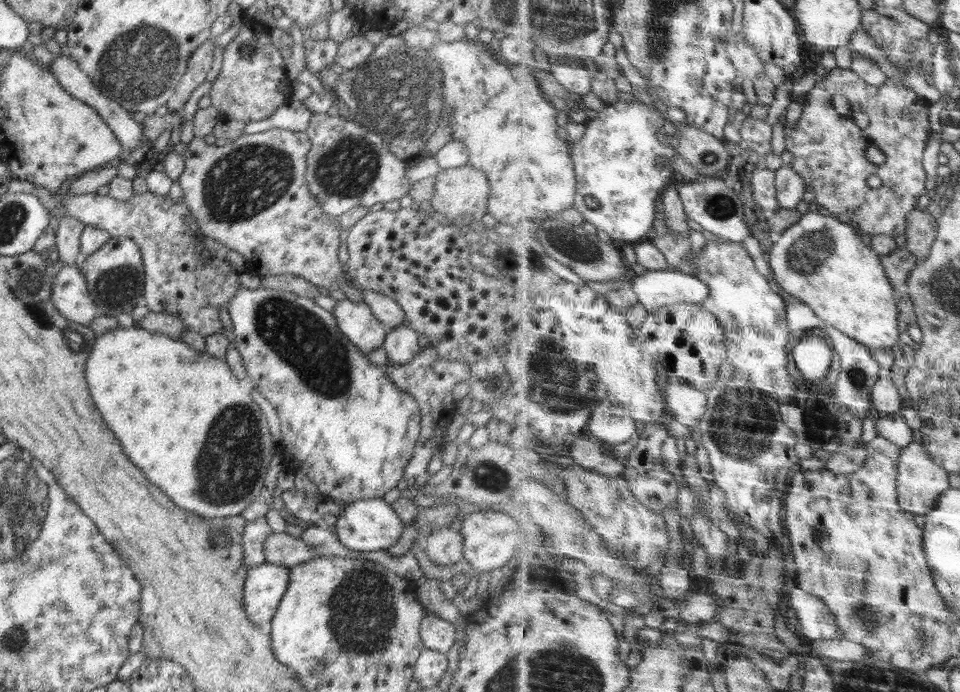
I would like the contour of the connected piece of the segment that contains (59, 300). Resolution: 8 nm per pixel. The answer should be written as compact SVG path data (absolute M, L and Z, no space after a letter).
M72 264L54 272L51 299L64 318L78 324L88 325L99 314L84 275Z

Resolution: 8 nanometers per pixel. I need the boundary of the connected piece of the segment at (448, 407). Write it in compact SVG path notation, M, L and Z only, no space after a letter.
M423 347L420 354L414 360L403 365L388 362L387 376L400 390L413 396L418 403L421 416L421 431L415 444L412 458L404 469L404 480L409 487L420 487L427 482L430 474L427 473L427 464L438 450L440 434L444 432L444 426L452 421L450 418L456 414L455 404L452 399L452 390L460 382L468 382L471 370L467 363L448 361L441 358L434 347Z

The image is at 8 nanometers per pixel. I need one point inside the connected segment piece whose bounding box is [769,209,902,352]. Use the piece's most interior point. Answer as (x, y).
(851, 290)

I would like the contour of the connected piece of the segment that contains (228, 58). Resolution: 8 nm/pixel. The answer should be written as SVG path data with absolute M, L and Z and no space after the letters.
M240 26L238 35L226 45L223 53L222 70L212 82L209 94L211 106L216 108L222 118L240 120L246 124L258 120L268 120L280 106L286 104L291 98L291 80L285 72L284 56L282 50L272 46L268 40L268 30L256 26Z

